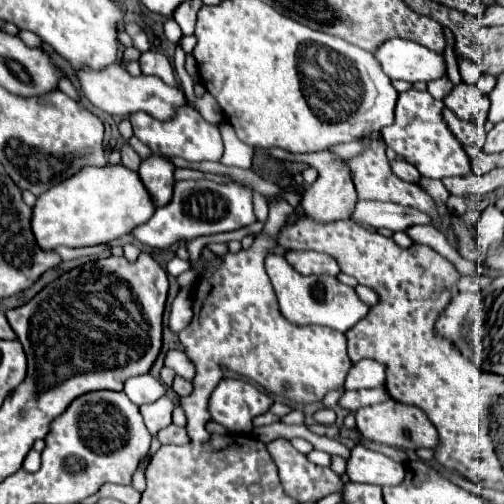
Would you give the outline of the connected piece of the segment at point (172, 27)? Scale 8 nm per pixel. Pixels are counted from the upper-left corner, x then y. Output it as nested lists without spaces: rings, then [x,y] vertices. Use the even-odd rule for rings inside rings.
[[[166,19],[164,23],[164,35],[168,41],[176,43],[180,37],[182,37],[182,31],[180,31],[180,25],[174,21],[174,19]]]

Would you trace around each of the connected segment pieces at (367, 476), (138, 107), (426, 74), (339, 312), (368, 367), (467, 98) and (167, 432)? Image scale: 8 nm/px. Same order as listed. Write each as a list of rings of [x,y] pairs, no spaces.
[[[356,445],[348,459],[346,469],[350,481],[372,485],[398,485],[404,479],[404,465],[386,457],[380,451]]]
[[[120,65],[104,67],[100,71],[92,71],[92,67],[80,67],[80,69],[76,69],[76,77],[80,81],[82,93],[86,95],[86,99],[92,105],[96,105],[98,109],[102,109],[102,111],[106,111],[110,115],[118,115],[118,117],[132,115],[136,111],[146,111],[152,117],[156,117],[160,121],[166,121],[166,119],[170,119],[174,115],[176,107],[186,103],[184,93],[180,89],[166,85],[158,77],[146,77],[146,75],[132,77]]]
[[[388,39],[374,51],[374,57],[390,79],[416,83],[432,81],[446,73],[444,55],[438,55],[414,41]]]
[[[268,255],[266,259],[266,273],[272,281],[280,313],[298,327],[304,325],[324,325],[336,331],[348,331],[356,325],[366,313],[368,305],[364,305],[352,287],[340,283],[336,277],[330,275],[300,275],[284,255]]]
[[[372,359],[358,361],[346,377],[346,389],[362,389],[362,387],[372,389],[384,387],[384,383],[386,383],[386,367]]]
[[[462,81],[444,97],[444,105],[448,109],[452,109],[460,119],[474,121],[480,127],[484,127],[484,123],[488,119],[490,99],[488,99],[488,95],[482,95],[476,85]]]
[[[168,425],[162,431],[158,431],[158,439],[160,439],[162,445],[168,445],[168,443],[184,445],[184,443],[190,441],[188,435],[186,435],[186,429],[184,427],[176,427],[176,425]]]

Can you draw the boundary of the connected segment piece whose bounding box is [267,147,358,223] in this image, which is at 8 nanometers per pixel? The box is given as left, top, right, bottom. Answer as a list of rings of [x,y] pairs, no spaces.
[[[273,147],[267,152],[278,160],[306,163],[306,165],[310,165],[310,167],[314,167],[318,171],[318,179],[312,185],[308,185],[306,191],[304,191],[304,195],[302,195],[302,207],[304,207],[306,215],[310,215],[312,219],[316,219],[320,223],[328,223],[328,221],[338,221],[338,219],[348,219],[350,217],[350,213],[354,209],[354,201],[358,199],[358,193],[354,189],[352,173],[348,171],[346,159],[338,157],[332,151],[292,154],[280,148]]]

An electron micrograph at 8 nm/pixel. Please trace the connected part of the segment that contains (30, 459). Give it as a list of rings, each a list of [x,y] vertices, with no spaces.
[[[30,449],[26,459],[24,459],[24,463],[22,463],[22,469],[26,469],[26,471],[38,471],[40,469],[40,453]]]

